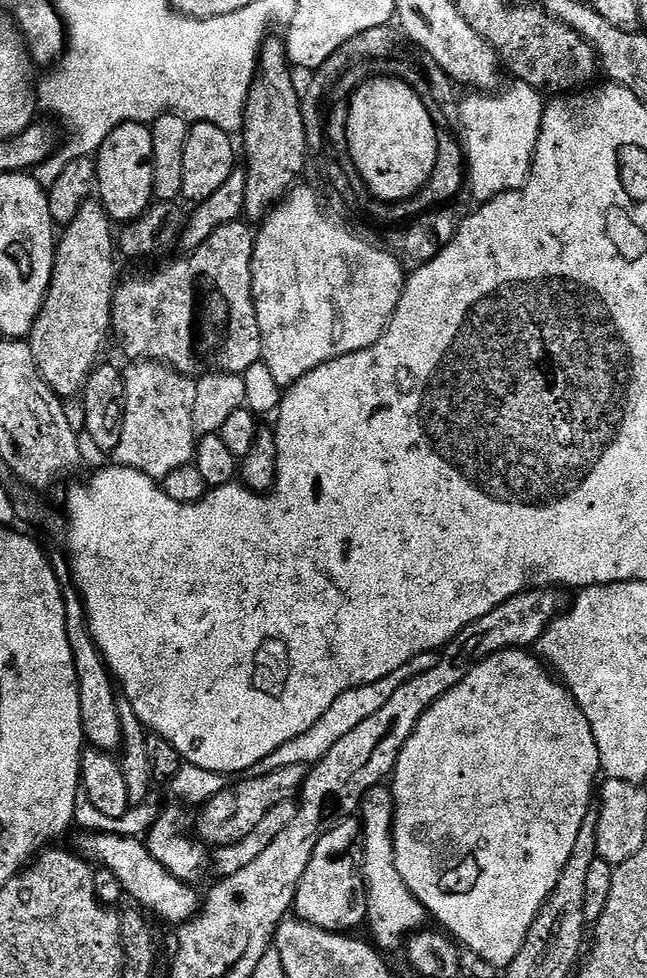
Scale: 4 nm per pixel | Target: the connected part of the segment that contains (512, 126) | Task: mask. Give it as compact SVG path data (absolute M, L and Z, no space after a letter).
M512 82L505 92L501 90L493 91L491 94L468 94L464 101L460 104L460 124L464 127L464 136L462 132L462 148L466 153L466 180L470 185L470 192L472 188L472 196L476 202L483 202L485 200L492 200L495 196L502 195L503 192L512 192L516 188L523 188L525 182L528 181L528 175L532 173L532 159L536 153L538 146L538 138L540 137L540 127L542 126L542 114L544 113L544 105L546 103L545 97L537 92L535 88L528 84L521 84L519 82Z

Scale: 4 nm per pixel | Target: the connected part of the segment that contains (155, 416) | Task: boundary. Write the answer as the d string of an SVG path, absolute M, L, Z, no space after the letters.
M132 362L124 372L124 425L122 442L114 453L117 465L133 468L152 480L163 481L170 470L193 463L196 454L197 432L194 428L193 409L196 380L165 365L155 362Z

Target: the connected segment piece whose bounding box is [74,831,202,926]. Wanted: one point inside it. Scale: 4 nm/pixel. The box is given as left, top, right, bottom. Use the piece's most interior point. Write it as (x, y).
(144, 879)

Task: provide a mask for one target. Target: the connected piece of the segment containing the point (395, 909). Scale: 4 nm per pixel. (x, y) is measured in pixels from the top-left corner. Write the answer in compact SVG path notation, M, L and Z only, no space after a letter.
M388 786L371 788L362 805L362 843L364 858L362 871L366 889L368 915L367 927L372 927L371 939L381 949L398 949L405 943L409 935L425 927L426 913L418 898L402 882L402 874L398 874L394 846L392 845L392 822L396 819L396 801L392 798L392 789Z

